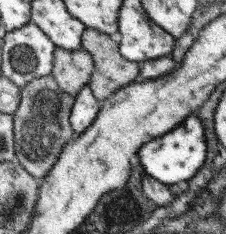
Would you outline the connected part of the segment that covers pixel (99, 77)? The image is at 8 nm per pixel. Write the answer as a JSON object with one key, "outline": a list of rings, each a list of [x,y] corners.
{"outline":[[[85,28],[81,48],[93,58],[95,68],[88,85],[96,100],[103,103],[118,89],[139,80],[140,63],[124,58],[120,54],[119,43],[110,35]]]}

